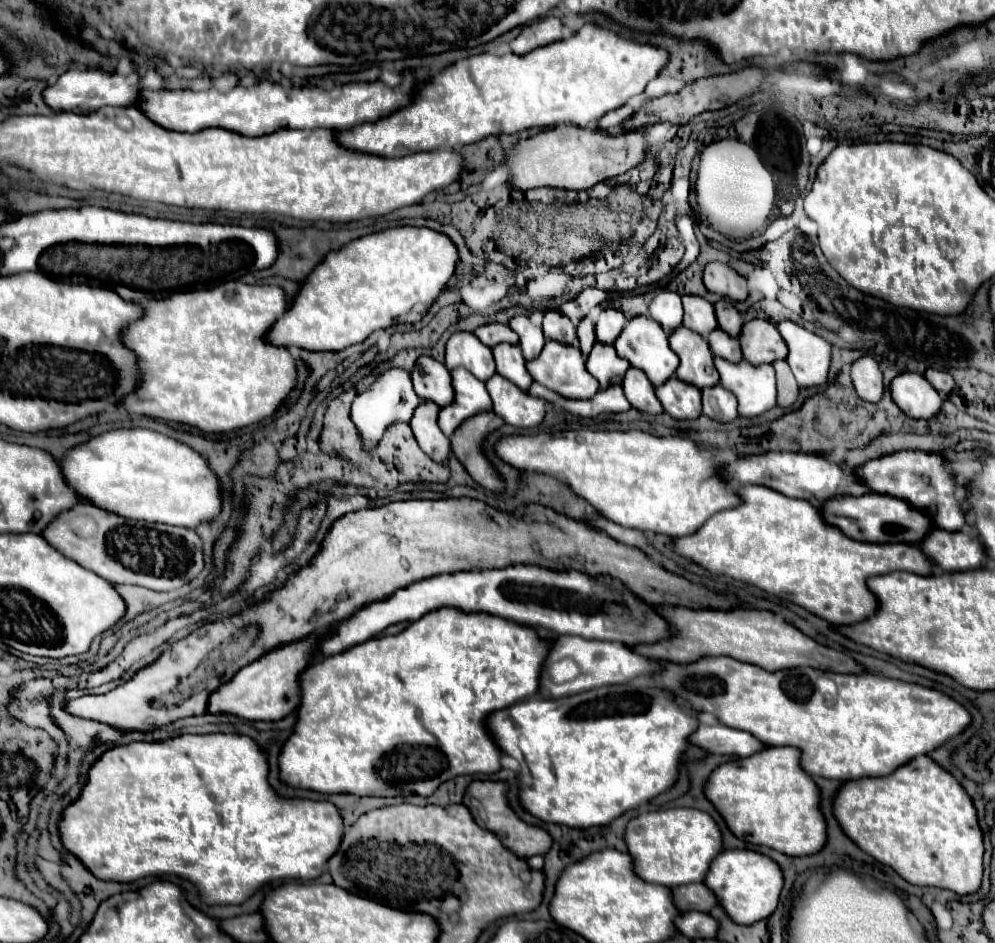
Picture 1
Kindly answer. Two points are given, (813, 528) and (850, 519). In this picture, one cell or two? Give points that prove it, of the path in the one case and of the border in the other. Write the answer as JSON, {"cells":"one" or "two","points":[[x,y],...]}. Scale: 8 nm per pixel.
{"cells":"two","points":[[820,505],[823,522],[826,522],[827,526],[835,527],[835,530],[840,530],[847,538],[853,539],[855,542],[875,544],[900,543]]}

